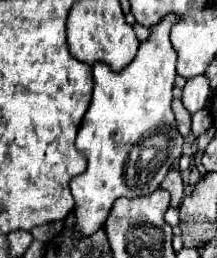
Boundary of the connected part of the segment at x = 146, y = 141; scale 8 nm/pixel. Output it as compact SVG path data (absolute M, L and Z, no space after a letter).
M165 16L157 28L151 28L151 38L139 46L135 60L123 72L113 74L101 62L93 66L93 98L75 142L87 156L87 168L71 180L71 194L75 198L73 242L103 228L117 198L137 198L155 192L167 170L181 156L183 136L171 112L171 90L177 74L177 54L169 42L171 24L173 16Z

